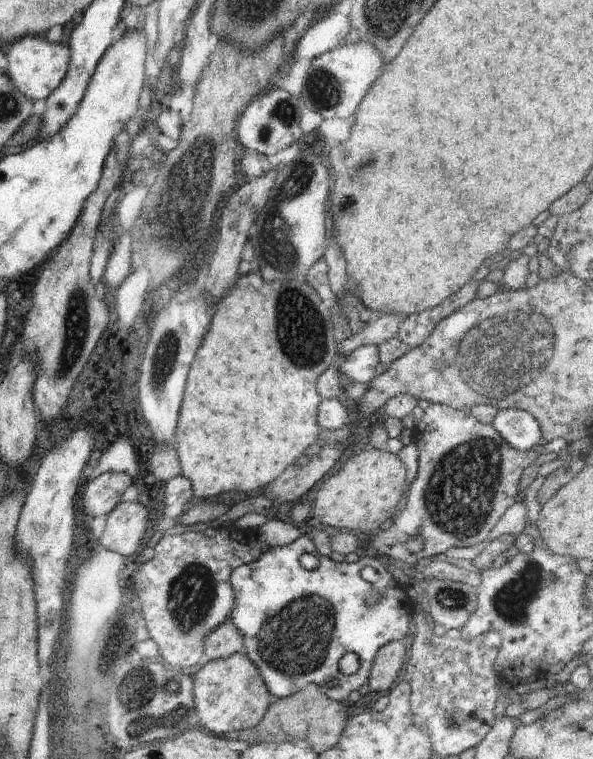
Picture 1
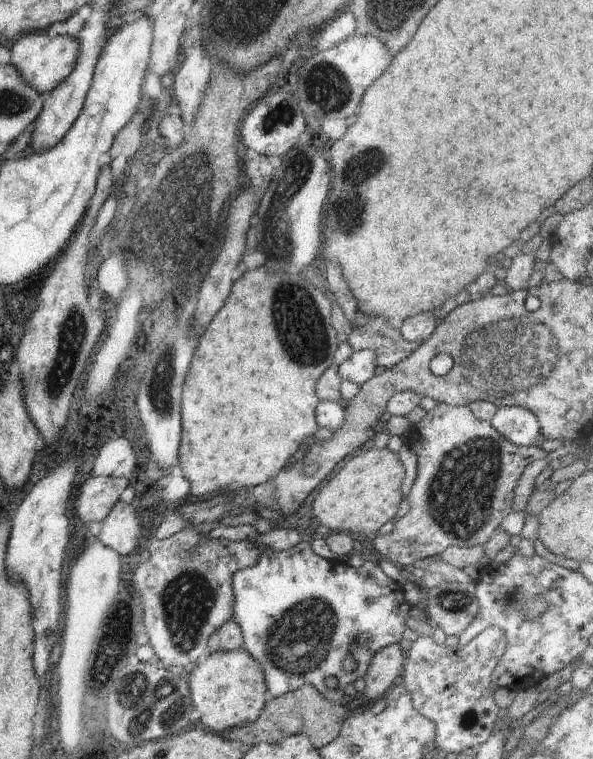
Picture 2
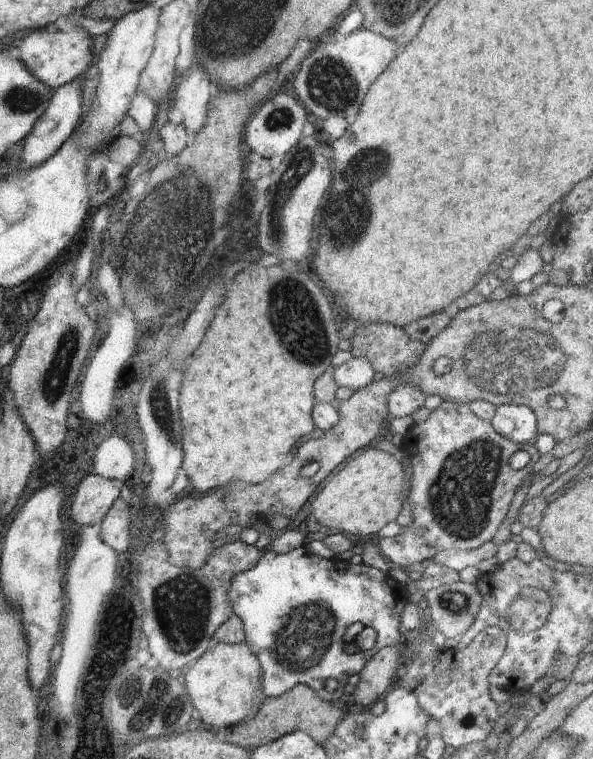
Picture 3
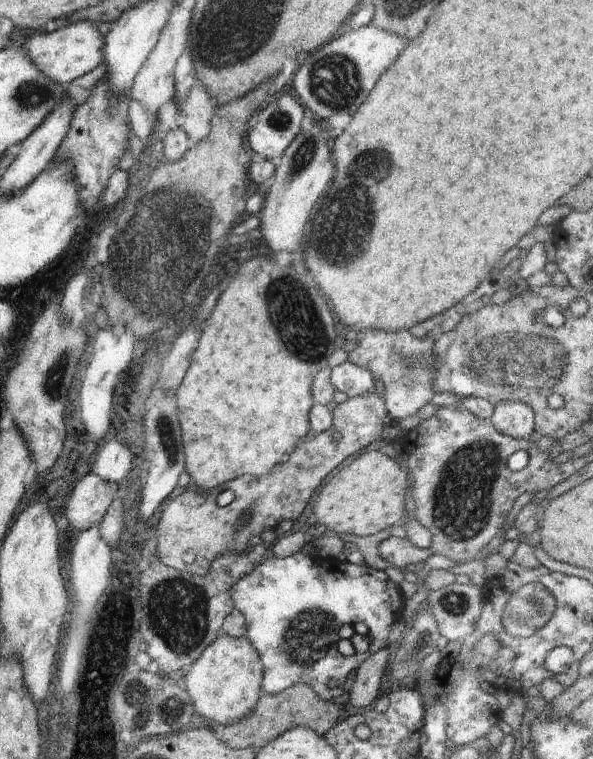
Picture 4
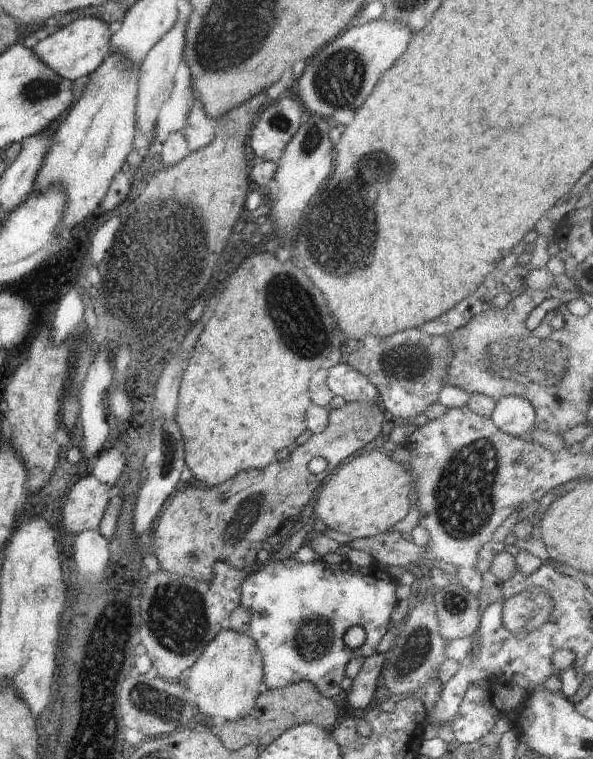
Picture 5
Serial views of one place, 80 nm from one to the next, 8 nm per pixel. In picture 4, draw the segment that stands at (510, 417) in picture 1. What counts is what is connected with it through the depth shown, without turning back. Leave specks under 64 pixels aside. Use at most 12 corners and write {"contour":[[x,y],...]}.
{"contour":[[520,401],[499,402],[498,432],[533,439],[535,412]]}

